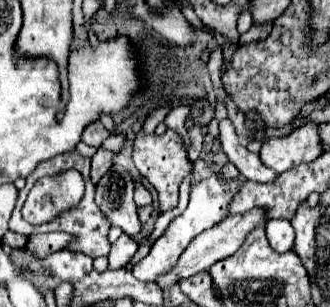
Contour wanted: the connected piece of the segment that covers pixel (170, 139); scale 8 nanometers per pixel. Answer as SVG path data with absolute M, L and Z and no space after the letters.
M139 131L135 135L135 145L133 145L133 163L139 169L139 173L143 177L149 179L149 183L157 189L159 193L159 209L167 211L173 209L177 205L179 199L179 185L183 181L185 175L189 175L191 171L191 159L189 153L183 145L183 139L177 131L165 131L163 135L155 135L155 133L143 133Z

